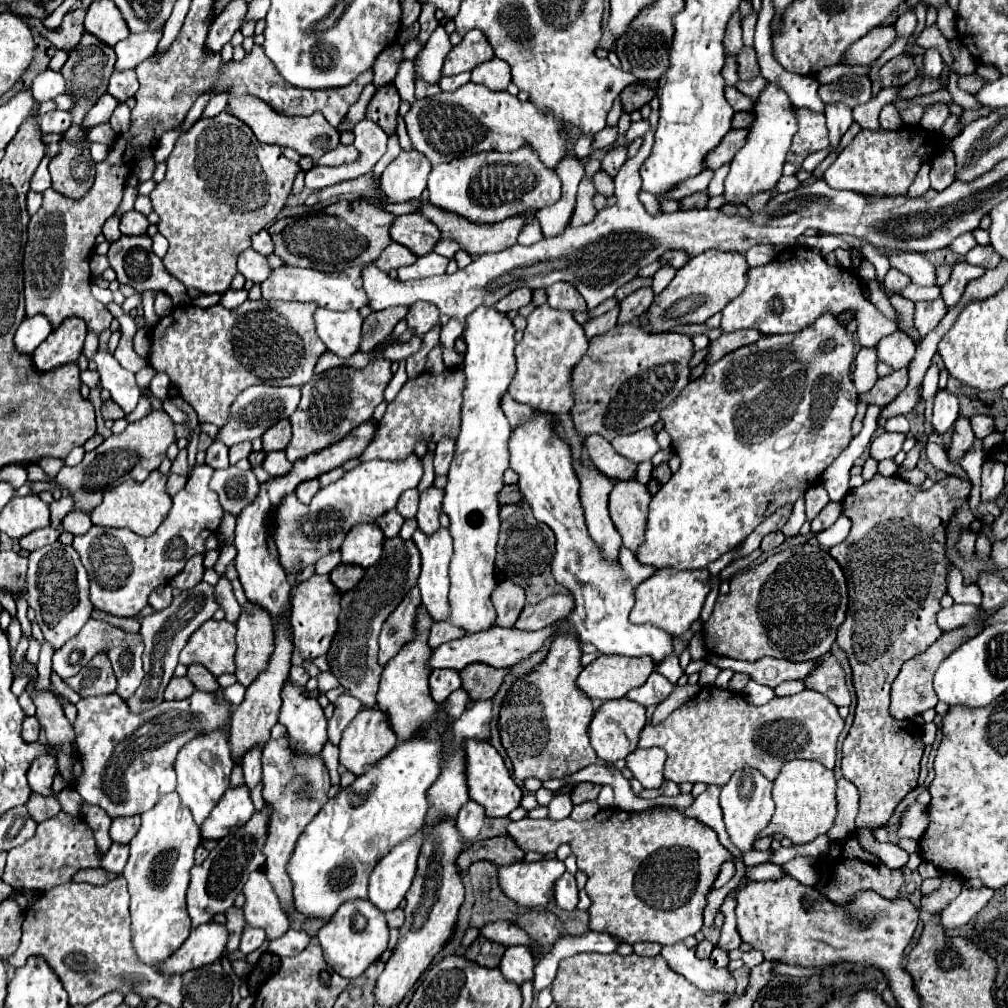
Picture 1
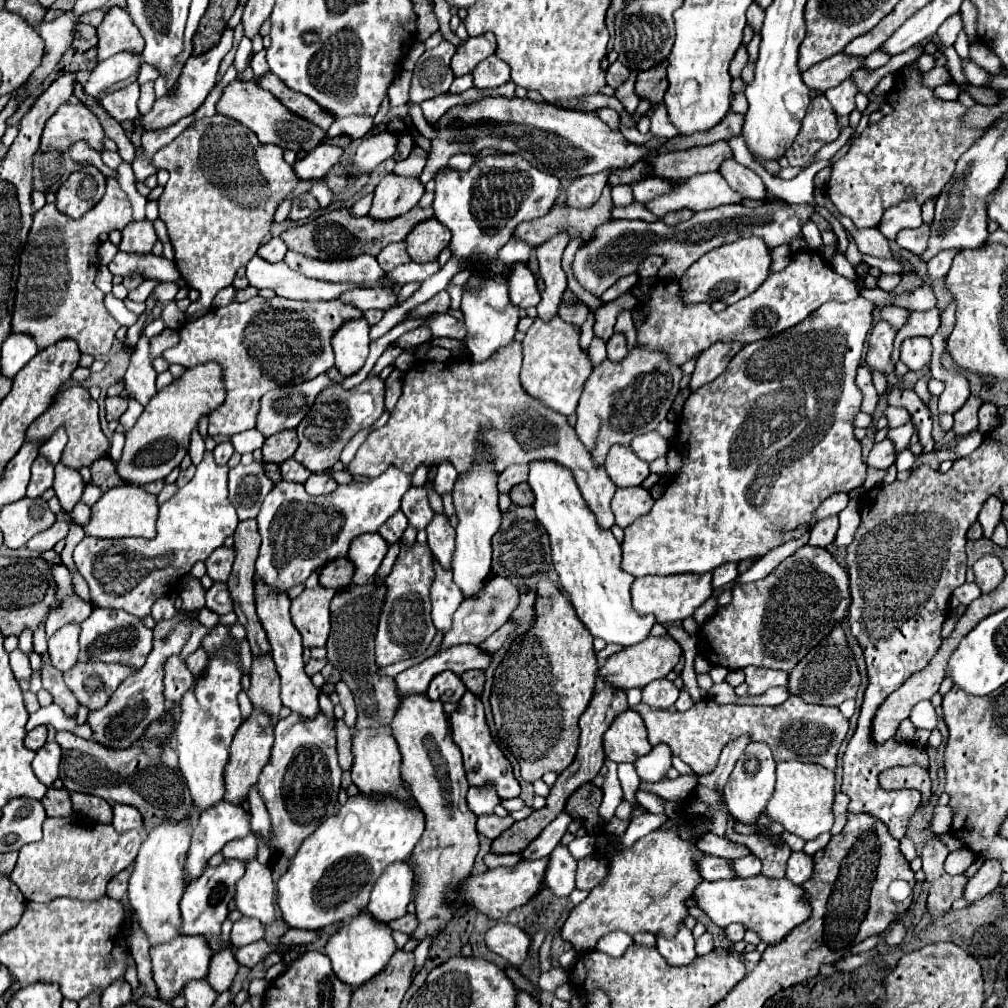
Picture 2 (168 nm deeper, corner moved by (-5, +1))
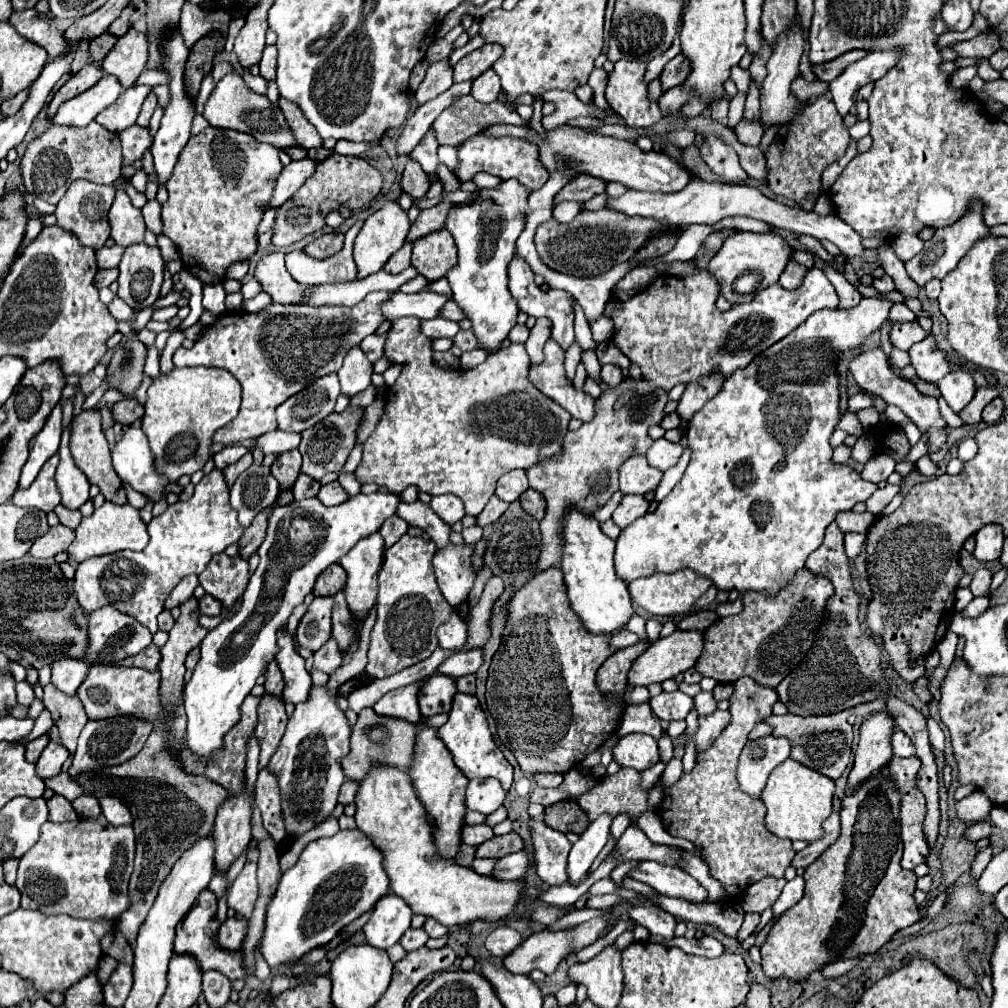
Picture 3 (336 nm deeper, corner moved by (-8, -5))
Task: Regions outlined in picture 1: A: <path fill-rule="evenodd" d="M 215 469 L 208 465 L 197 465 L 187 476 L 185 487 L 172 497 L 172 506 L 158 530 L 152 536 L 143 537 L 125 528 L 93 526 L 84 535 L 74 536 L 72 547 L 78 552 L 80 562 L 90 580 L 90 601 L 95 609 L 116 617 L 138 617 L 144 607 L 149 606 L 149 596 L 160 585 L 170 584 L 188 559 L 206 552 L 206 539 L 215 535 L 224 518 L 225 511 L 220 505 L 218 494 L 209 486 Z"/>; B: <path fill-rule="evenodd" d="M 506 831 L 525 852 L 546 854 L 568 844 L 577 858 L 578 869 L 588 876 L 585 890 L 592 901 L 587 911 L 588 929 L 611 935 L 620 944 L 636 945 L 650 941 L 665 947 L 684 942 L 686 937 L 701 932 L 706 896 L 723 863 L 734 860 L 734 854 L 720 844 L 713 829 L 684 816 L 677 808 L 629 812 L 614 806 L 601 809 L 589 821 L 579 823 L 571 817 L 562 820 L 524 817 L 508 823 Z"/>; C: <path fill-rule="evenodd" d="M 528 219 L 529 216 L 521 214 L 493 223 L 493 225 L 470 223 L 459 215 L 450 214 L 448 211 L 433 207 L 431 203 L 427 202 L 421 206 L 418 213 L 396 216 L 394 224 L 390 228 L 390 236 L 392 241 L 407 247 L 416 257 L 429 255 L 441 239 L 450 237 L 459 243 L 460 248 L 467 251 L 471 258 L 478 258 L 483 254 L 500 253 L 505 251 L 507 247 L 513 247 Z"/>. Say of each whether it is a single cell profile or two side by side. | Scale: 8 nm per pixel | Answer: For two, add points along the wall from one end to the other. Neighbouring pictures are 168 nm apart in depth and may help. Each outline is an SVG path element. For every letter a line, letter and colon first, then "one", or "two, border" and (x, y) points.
A: one
B: one
C: two, border (419, 212), (438, 229), (441, 238)

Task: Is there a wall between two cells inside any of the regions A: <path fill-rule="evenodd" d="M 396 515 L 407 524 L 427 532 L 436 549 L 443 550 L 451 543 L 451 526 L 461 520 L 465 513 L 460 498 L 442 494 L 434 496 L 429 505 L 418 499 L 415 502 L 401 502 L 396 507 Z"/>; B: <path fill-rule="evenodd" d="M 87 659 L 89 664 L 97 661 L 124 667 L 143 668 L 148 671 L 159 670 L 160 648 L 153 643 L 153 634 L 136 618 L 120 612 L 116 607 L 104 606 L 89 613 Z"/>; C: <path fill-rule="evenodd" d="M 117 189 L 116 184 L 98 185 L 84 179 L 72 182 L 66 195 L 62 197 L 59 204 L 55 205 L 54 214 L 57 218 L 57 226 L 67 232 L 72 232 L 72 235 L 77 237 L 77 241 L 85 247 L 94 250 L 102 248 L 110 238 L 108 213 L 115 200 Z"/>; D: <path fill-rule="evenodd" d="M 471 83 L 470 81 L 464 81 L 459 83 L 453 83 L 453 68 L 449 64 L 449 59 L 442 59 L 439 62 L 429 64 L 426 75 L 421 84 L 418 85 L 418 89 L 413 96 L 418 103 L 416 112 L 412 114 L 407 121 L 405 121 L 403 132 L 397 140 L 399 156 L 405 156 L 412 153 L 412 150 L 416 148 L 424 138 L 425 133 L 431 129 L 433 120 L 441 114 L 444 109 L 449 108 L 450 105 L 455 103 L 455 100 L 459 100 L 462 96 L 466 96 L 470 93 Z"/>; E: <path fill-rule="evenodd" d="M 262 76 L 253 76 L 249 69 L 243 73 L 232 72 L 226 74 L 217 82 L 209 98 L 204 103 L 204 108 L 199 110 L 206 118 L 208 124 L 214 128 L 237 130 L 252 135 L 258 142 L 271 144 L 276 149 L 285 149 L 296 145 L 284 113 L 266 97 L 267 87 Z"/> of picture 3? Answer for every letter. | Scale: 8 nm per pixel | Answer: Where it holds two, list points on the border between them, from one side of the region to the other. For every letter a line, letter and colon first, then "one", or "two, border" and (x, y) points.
A: two, border (429, 504), (429, 507), (450, 527)
B: two, border (152, 643), (134, 655), (110, 662)
C: one
D: two, border (453, 83), (431, 99), (418, 104)
E: two, border (241, 75), (243, 81), (251, 89), (264, 95)

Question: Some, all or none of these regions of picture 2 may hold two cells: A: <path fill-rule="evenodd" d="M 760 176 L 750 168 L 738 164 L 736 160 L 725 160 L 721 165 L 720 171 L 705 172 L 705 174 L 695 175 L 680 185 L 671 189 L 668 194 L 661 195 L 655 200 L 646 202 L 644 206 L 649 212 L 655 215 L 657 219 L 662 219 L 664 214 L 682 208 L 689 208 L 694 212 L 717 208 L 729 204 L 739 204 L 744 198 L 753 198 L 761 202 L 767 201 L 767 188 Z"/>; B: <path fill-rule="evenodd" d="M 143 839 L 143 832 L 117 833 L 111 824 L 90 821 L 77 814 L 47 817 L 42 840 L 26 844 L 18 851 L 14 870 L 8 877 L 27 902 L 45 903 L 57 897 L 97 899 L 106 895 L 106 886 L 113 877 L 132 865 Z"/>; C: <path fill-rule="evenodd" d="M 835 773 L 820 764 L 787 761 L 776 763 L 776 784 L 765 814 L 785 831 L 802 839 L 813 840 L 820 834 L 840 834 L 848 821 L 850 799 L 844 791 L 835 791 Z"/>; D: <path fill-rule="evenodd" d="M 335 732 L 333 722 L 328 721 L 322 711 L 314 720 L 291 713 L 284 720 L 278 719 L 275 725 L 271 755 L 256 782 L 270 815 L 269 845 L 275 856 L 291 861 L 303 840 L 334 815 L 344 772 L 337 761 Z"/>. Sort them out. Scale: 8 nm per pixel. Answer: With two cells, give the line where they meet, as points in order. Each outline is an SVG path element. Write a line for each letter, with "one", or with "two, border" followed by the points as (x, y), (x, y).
A: two, border (720, 171), (720, 175), (726, 183), (742, 198)
B: one
C: two, border (836, 793), (833, 797), (831, 808), (833, 823), (830, 831)
D: one

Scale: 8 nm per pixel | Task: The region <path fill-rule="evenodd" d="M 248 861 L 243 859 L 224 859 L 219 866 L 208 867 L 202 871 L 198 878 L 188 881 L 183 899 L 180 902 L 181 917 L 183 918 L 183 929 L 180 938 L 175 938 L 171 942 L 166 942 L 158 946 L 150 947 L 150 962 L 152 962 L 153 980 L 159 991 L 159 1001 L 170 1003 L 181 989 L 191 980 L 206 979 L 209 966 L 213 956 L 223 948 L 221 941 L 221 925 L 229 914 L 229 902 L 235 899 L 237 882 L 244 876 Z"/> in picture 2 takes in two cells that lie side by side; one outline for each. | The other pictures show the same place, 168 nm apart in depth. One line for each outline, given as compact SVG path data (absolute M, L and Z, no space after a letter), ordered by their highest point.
M224 859L219 866L208 867L198 878L188 881L183 899L180 902L181 917L183 918L182 935L203 935L207 943L217 951L223 948L221 941L221 925L229 914L229 902L235 899L237 882L244 876L248 861L243 859Z
M181 935L171 942L150 947L153 980L159 991L159 1001L170 1003L191 980L206 979L214 950L203 935Z

